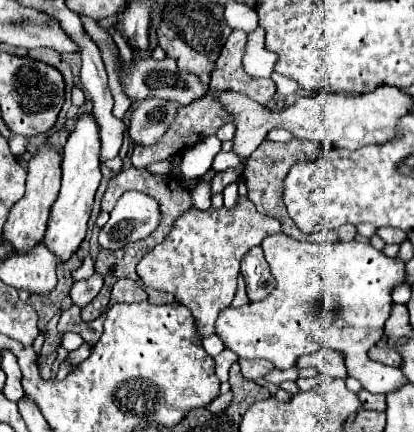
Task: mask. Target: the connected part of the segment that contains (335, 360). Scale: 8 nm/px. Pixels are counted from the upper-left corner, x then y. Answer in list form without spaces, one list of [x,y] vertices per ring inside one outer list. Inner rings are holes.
[[[321,349],[315,355],[303,355],[299,359],[299,367],[317,367],[323,375],[331,375],[331,377],[347,377],[347,369],[343,363],[343,355],[331,349]],[[307,357],[307,363],[305,363]]]

